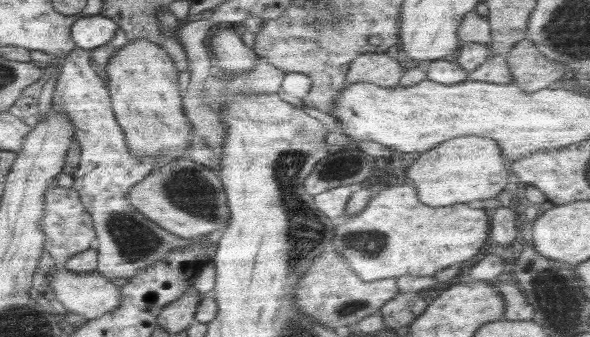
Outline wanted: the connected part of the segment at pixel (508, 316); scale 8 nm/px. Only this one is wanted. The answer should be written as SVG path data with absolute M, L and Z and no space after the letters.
M490 280L492 285L502 295L505 302L504 319L511 321L529 321L533 319L534 309L526 297L521 294L514 283L501 280Z

